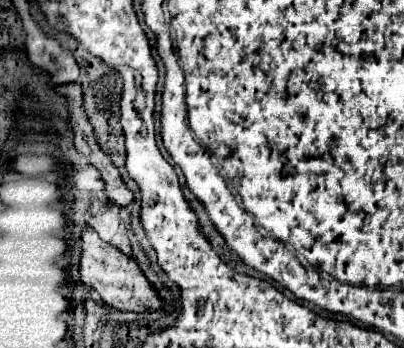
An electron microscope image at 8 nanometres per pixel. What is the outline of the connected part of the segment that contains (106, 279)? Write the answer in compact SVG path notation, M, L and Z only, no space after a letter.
M91 228L83 232L81 240L83 240L83 256L81 256L81 268L79 268L81 280L83 284L97 290L107 306L113 306L115 310L123 310L123 312L155 312L163 308L161 296L145 278L143 270L137 266L133 258L125 256L119 248L103 242L97 236L97 232Z

